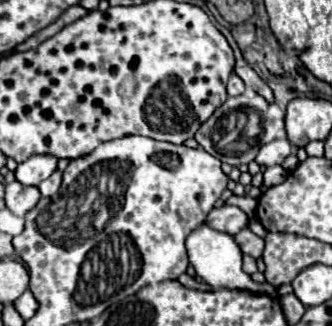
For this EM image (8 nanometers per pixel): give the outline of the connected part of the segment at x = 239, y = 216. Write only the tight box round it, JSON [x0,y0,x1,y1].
[207,205,247,235]

